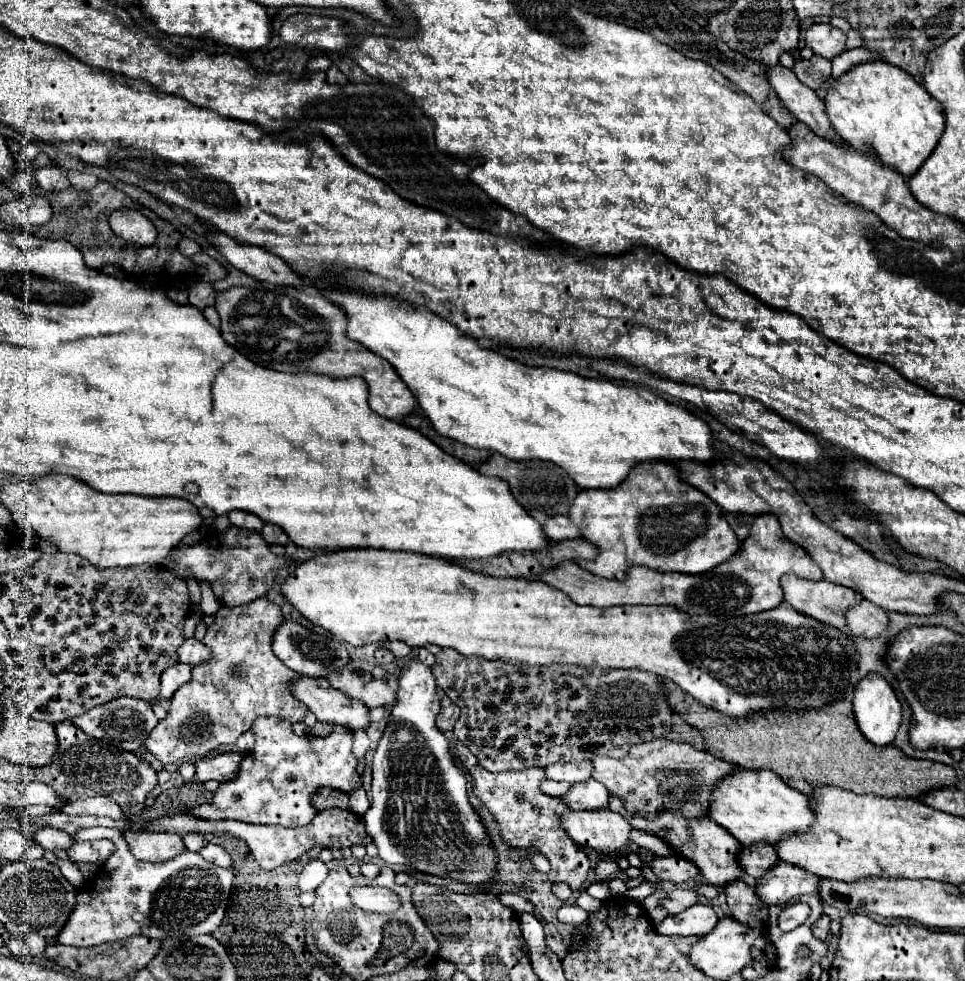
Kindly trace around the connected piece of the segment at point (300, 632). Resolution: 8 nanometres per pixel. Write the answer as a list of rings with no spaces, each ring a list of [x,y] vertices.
[[[284,619],[276,627],[272,637],[272,651],[288,669],[306,677],[328,677],[330,673],[334,673],[334,669],[342,669],[342,665],[350,661],[346,645],[340,639],[334,639],[332,633],[314,631],[292,619]]]

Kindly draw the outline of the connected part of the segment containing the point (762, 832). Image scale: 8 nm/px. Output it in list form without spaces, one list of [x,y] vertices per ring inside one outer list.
[[[742,767],[718,781],[710,795],[708,817],[730,831],[742,845],[750,845],[756,841],[774,843],[778,841],[778,837],[798,829],[808,829],[814,823],[814,813],[810,813],[808,797],[804,793],[788,787],[770,769]]]

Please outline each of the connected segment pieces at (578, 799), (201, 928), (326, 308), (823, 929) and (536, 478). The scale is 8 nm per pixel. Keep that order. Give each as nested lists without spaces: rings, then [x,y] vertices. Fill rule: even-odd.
[[[592,777],[582,781],[582,783],[572,783],[566,795],[560,799],[570,807],[570,809],[586,809],[586,811],[596,811],[596,809],[606,809],[608,805],[608,789],[602,789],[598,781]]]
[[[92,827],[82,831],[84,837],[108,835],[116,851],[96,871],[94,879],[86,881],[76,897],[76,907],[66,925],[58,933],[60,945],[96,947],[108,941],[126,939],[132,935],[148,935],[166,939],[174,935],[200,935],[214,933],[226,913],[234,873],[212,865],[198,853],[186,851],[164,863],[144,863],[130,855],[122,833],[106,827]]]
[[[256,281],[252,285],[218,291],[216,309],[222,321],[220,333],[224,341],[262,367],[292,373],[322,373],[330,377],[358,375],[368,383],[370,409],[386,419],[398,421],[418,407],[404,381],[386,359],[346,337],[346,315],[338,305],[324,301],[322,295],[306,295],[296,287]]]
[[[822,915],[814,925],[812,925],[812,933],[814,933],[814,937],[818,937],[818,939],[826,939],[828,937],[828,933],[830,933],[830,917],[828,915]]]
[[[492,453],[480,467],[480,473],[500,477],[508,483],[514,499],[526,509],[526,511],[544,511],[546,515],[566,515],[568,507],[572,505],[574,497],[578,495],[578,487],[574,481],[564,473],[564,469],[556,467],[554,463],[528,459],[528,461],[512,461],[508,457],[502,457],[500,453]]]

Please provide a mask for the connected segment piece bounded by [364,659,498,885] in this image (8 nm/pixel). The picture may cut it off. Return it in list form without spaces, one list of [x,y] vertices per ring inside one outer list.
[[[412,659],[404,665],[400,675],[398,697],[392,707],[390,721],[378,743],[372,763],[372,803],[364,815],[366,831],[372,835],[378,855],[390,865],[408,865],[414,871],[438,875],[444,879],[488,885],[496,881],[496,853],[492,839],[482,823],[482,817],[468,801],[468,777],[458,759],[450,751],[450,741],[436,727],[436,715],[440,711],[440,697],[436,695],[436,681],[432,669]]]

